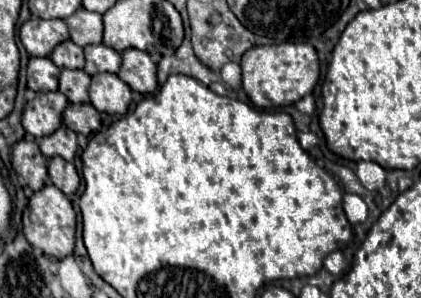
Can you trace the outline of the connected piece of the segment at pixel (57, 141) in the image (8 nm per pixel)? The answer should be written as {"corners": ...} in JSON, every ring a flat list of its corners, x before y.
{"corners":[[64,125,58,131,54,131,52,135,42,137,42,141,40,141,40,151,48,159,60,155,62,159,72,161,74,155,76,155,76,149,78,149,76,133,72,129,68,129,68,127,64,127]]}

